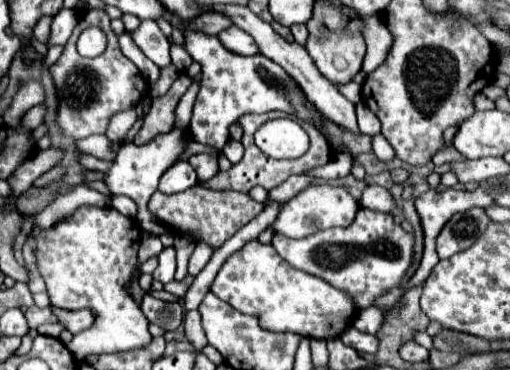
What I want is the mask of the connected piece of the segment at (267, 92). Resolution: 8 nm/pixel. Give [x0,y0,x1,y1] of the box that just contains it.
[185,34,321,154]

